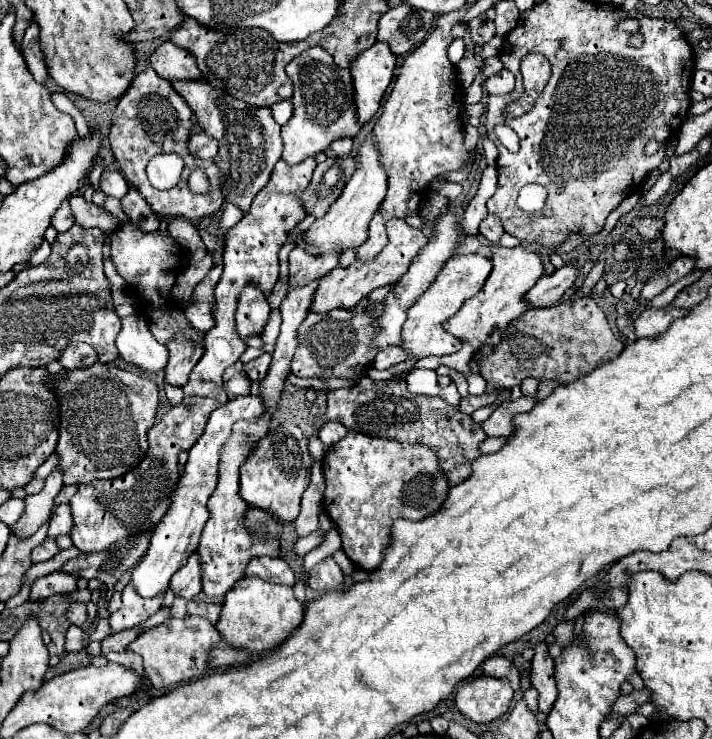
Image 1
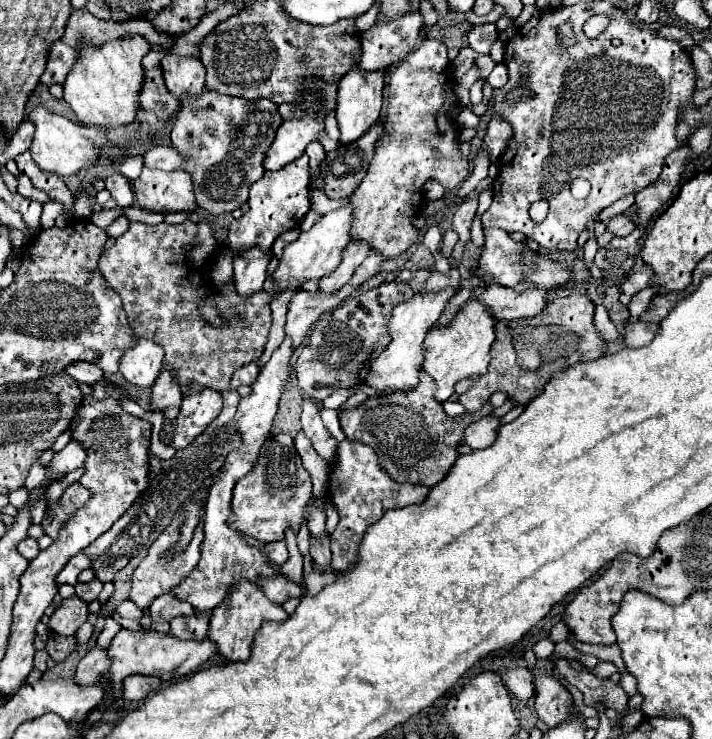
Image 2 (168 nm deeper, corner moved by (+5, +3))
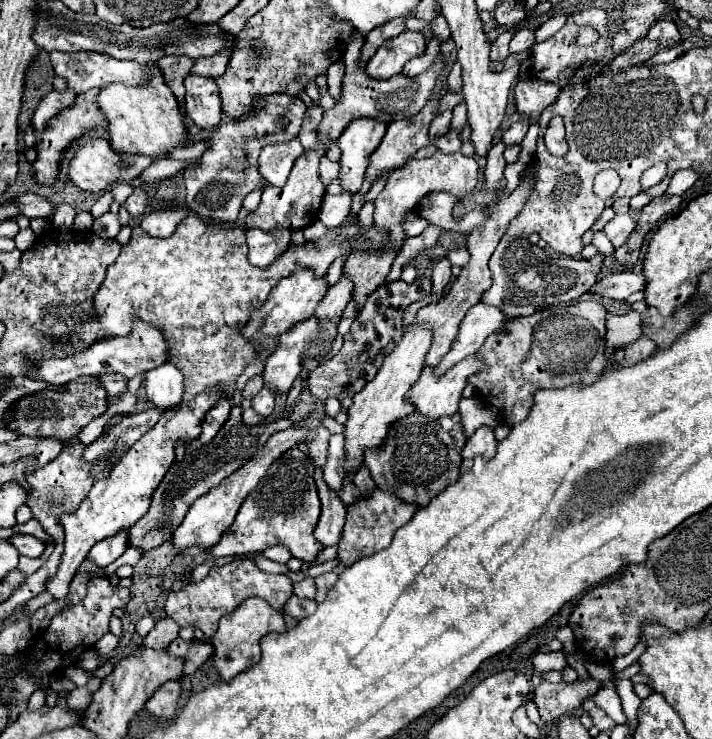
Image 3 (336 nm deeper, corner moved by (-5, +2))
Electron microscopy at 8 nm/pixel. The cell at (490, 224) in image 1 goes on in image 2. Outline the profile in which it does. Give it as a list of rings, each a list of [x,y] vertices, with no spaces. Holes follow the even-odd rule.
[[[490,227],[490,229],[484,229],[484,235],[486,235],[486,245],[484,245],[484,261],[480,261],[480,267],[484,269],[484,273],[492,277],[494,283],[512,287],[516,291],[524,291],[532,287],[556,289],[570,279],[570,269],[566,265],[560,265],[556,261],[550,261],[544,255],[534,253],[532,249],[526,249],[522,243],[512,241],[506,231]]]

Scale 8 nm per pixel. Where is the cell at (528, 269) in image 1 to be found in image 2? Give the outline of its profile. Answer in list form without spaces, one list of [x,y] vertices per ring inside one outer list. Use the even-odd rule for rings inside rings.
[[[482,281],[474,287],[472,297],[460,307],[454,319],[448,325],[432,325],[426,335],[426,361],[422,369],[436,379],[436,395],[438,401],[446,401],[454,393],[454,385],[462,379],[470,379],[474,375],[484,375],[490,361],[490,347],[494,343],[494,325],[496,317],[490,313],[486,305],[480,303],[480,295],[486,291],[486,283]]]

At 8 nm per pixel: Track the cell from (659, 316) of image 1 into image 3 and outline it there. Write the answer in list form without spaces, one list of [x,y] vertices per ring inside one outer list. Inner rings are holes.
[[[638,338],[632,346],[626,348],[626,364],[632,366],[632,364],[638,364],[646,358],[650,358],[652,354],[656,352],[656,344],[650,340],[650,338]]]

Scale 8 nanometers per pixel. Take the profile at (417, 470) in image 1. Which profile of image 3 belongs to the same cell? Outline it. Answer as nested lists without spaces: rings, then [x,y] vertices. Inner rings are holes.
[[[376,488],[368,498],[360,500],[354,506],[348,506],[342,540],[338,544],[338,558],[342,560],[344,566],[352,566],[358,558],[370,556],[370,554],[386,548],[392,542],[394,532],[400,526],[408,524],[408,520],[414,516],[414,512],[416,512],[416,506],[400,502],[400,498],[396,498],[394,494],[388,494],[388,492]]]

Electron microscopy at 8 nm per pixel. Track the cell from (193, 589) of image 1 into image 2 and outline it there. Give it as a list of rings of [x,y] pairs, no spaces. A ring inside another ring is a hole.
[[[168,591],[168,593],[160,595],[160,597],[156,597],[148,611],[150,611],[150,615],[152,615],[154,621],[156,621],[156,619],[166,619],[166,621],[170,621],[170,617],[176,617],[176,615],[180,615],[180,613],[192,613],[194,607],[192,607],[188,601],[178,599],[174,593]]]

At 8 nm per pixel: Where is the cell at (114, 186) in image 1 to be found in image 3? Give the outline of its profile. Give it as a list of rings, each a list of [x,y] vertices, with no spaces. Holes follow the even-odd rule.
[[[134,188],[132,196],[124,202],[124,206],[126,206],[126,210],[130,212],[130,216],[142,216],[144,210],[146,210],[146,206],[148,206],[148,196],[146,196],[146,192],[144,192],[142,188]]]

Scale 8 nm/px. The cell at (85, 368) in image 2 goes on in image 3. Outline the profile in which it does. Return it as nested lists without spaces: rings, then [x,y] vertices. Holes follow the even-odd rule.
[[[104,374],[100,376],[108,396],[118,396],[118,394],[124,394],[126,392],[126,384],[128,384],[128,378],[120,376],[120,374]]]

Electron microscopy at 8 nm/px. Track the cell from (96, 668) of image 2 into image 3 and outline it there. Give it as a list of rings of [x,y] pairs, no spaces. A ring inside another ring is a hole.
[[[90,676],[90,682],[86,686],[78,686],[76,690],[70,692],[70,696],[66,698],[66,706],[70,710],[78,710],[80,714],[84,714],[86,708],[90,706],[90,702],[92,702],[94,690],[98,690],[98,688],[100,688],[100,680]]]

